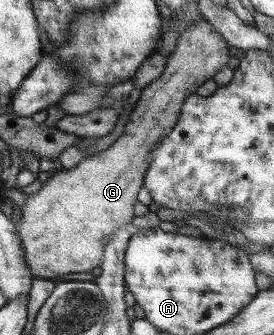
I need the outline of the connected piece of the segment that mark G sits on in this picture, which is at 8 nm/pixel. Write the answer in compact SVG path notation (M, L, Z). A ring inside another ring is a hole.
M201 17L201 20L191 24L187 30L180 33L175 49L167 58L160 77L141 89L140 99L130 113L123 135L111 147L95 153L93 157L85 158L75 168L55 171L55 176L43 183L37 193L26 196L21 209L22 214L16 225L16 233L25 251L25 263L35 278L51 280L57 275L91 272L94 267L101 265L105 245L118 229L132 222L135 217L133 206L138 201L139 190L143 187L152 161L151 149L155 149L173 127L177 126L185 99L189 98L189 95L196 95L198 87L228 65L231 59L229 47L227 41L217 30L213 30L213 25L205 18Z

